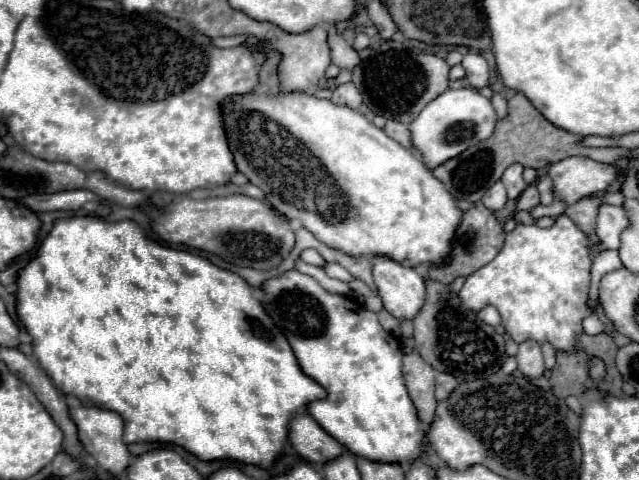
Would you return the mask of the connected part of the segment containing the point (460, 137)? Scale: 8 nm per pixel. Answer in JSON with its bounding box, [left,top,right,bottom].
[409,87,497,169]

